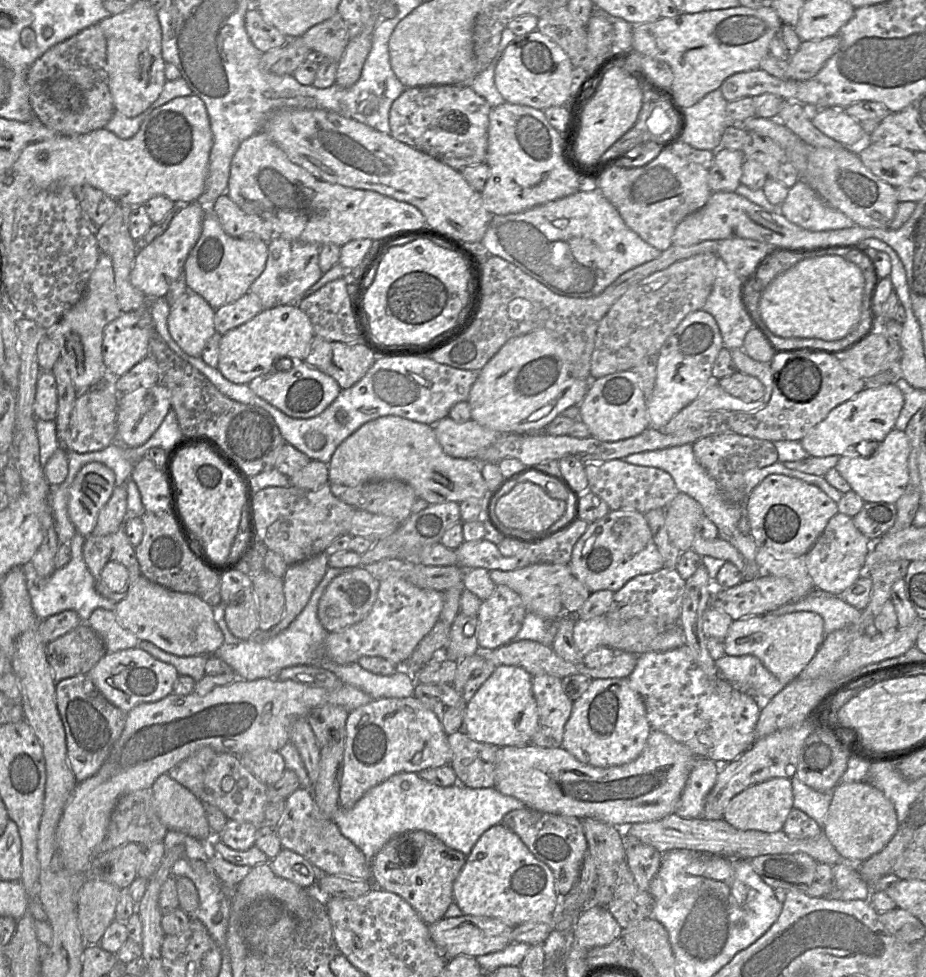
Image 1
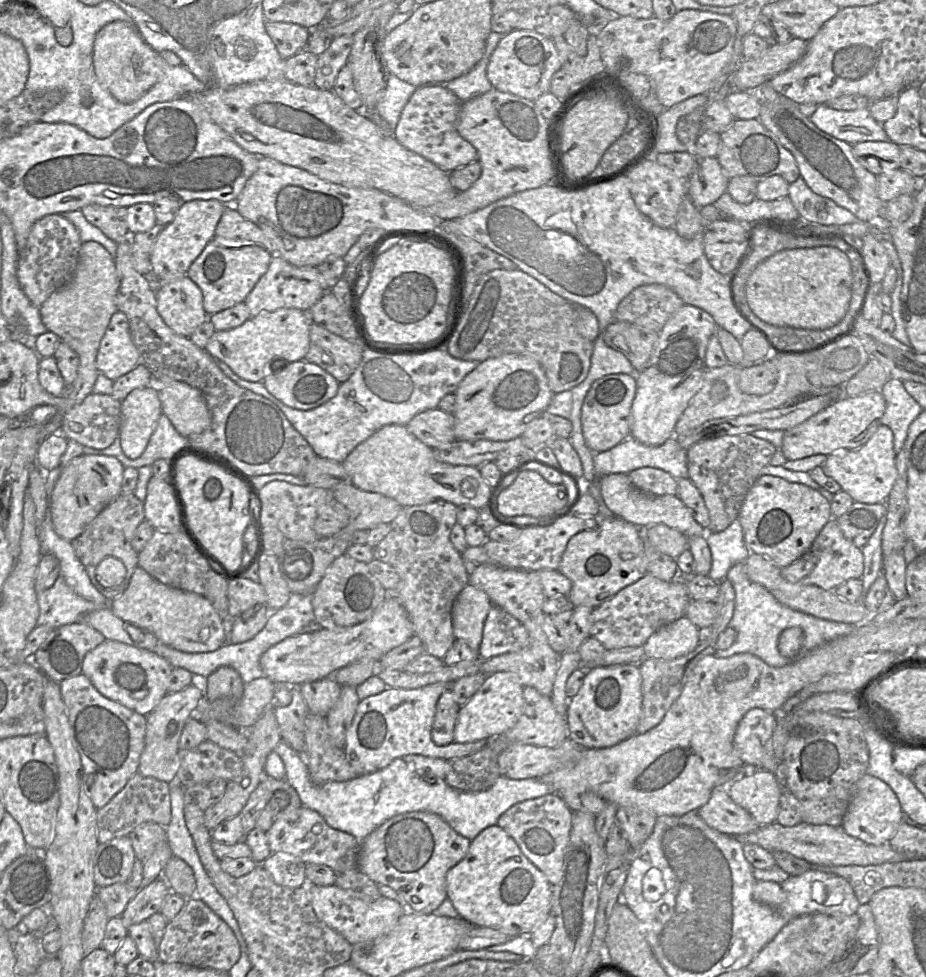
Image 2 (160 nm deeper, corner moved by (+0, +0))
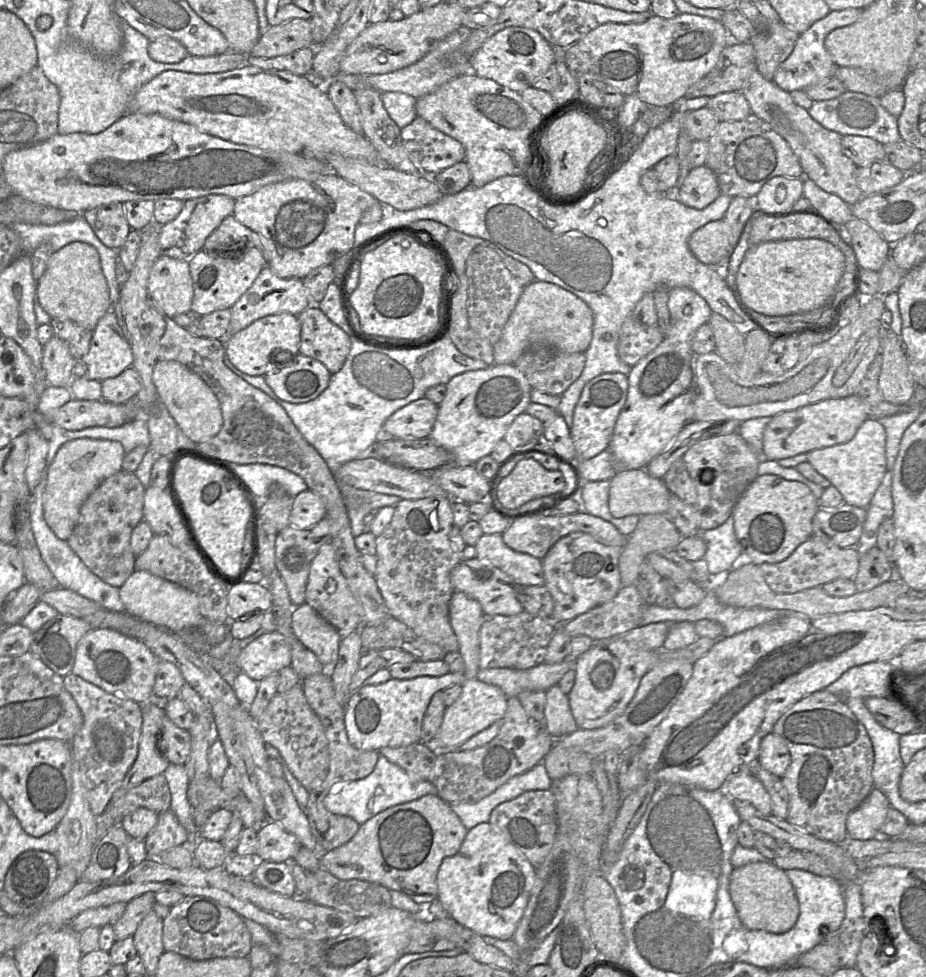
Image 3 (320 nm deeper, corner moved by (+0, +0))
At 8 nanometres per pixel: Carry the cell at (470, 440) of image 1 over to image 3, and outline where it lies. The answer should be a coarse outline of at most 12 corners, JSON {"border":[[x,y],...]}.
{"border":[[422,397],[395,411],[382,436],[423,439],[438,405]]}

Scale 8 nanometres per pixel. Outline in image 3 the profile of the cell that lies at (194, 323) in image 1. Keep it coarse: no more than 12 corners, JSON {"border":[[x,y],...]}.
{"border":[[161,254],[148,293],[167,317],[190,311],[188,260]]}

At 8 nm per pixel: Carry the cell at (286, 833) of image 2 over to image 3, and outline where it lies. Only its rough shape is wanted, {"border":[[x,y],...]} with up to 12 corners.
{"border":[[277,822],[257,830],[258,861],[290,862],[302,847]]}

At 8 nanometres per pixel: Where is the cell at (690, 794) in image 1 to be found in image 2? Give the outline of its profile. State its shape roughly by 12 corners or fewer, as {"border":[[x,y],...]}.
{"border":[[713,789],[697,813],[711,828],[740,836],[761,825],[727,793]]}

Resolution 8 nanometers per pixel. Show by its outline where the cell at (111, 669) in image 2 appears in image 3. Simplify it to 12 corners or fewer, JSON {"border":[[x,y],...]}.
{"border":[[92,629],[72,672],[144,704],[158,661],[137,639]]}

